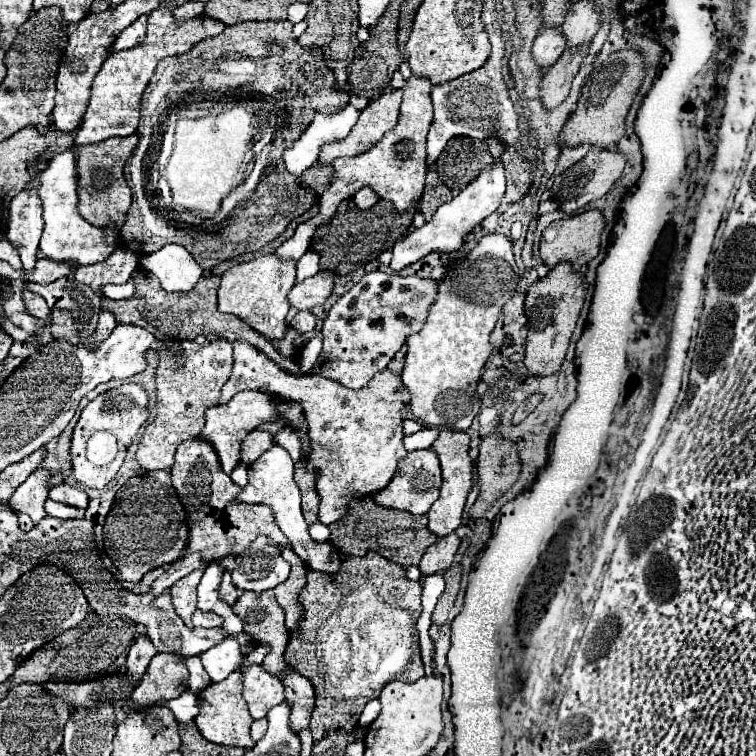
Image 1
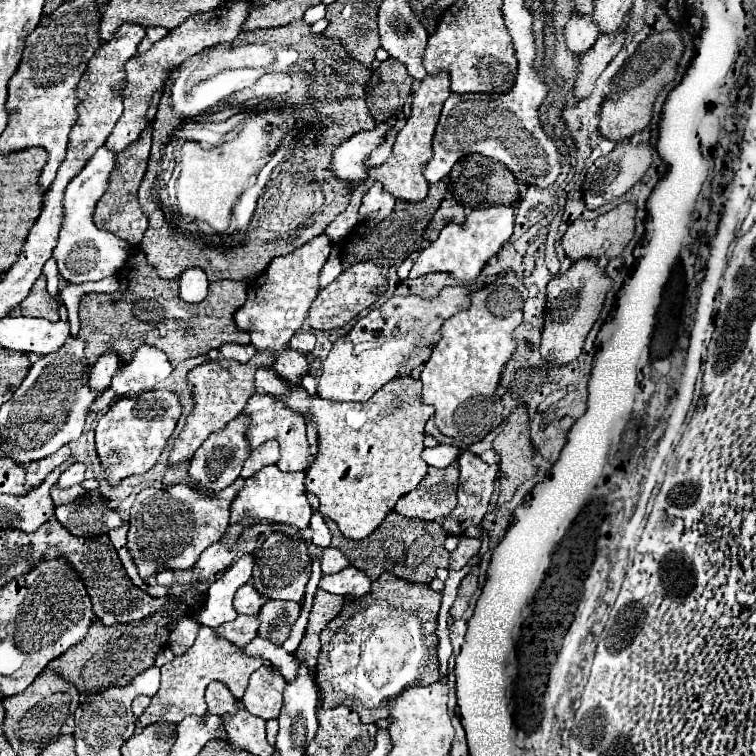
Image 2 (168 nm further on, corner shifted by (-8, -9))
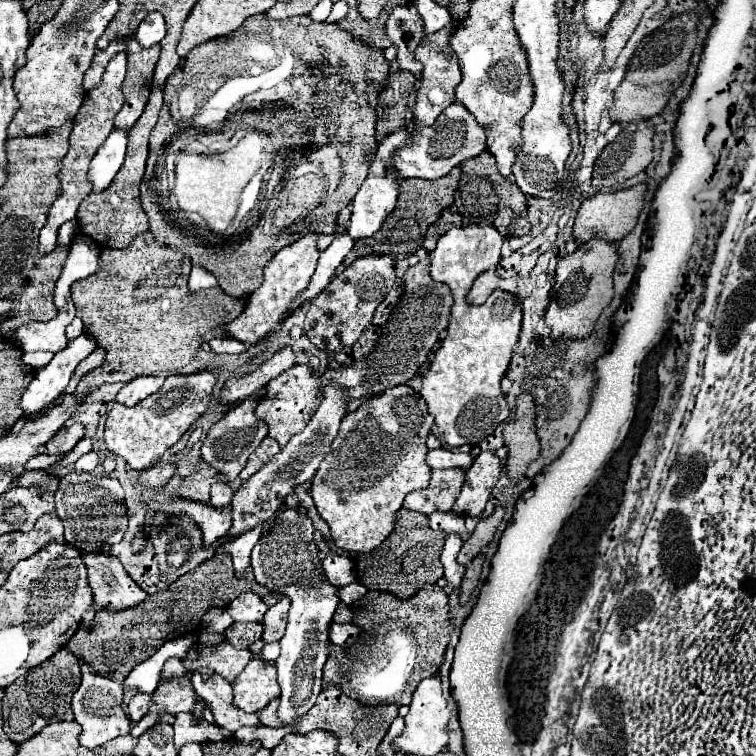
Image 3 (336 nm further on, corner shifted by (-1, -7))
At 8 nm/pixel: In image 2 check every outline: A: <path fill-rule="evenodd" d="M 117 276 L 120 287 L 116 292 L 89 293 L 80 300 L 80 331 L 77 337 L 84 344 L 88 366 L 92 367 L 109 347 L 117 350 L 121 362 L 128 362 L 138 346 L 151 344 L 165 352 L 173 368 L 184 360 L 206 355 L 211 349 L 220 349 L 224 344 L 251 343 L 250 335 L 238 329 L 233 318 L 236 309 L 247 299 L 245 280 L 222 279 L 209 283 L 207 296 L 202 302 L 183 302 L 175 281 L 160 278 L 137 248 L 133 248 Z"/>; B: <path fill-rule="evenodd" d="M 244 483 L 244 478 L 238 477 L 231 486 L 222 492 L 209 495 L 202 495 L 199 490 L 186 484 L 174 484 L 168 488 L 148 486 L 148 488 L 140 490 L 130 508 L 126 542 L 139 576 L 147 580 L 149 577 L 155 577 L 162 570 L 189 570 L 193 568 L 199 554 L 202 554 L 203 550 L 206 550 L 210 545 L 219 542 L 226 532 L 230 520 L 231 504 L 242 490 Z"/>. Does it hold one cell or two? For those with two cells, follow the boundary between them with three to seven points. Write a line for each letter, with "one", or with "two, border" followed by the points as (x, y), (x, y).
A: one
B: one

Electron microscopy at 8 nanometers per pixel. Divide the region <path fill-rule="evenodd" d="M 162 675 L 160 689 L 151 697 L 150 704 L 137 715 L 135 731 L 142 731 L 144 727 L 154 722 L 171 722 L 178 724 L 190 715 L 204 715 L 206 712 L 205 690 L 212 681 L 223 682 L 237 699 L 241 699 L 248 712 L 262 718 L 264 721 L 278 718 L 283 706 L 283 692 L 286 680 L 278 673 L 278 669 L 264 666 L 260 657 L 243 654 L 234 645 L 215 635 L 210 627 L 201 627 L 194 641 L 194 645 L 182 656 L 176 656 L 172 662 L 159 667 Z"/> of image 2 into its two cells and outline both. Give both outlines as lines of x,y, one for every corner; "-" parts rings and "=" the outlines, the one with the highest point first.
201,627
194,641
194,645
182,656
176,656
172,662
159,667
162,675
160,689
151,697
150,704
137,715
135,731
142,731
144,727
154,722
171,722
178,724
190,715
204,715
206,712
205,690
212,681
223,682
237,699
241,699
248,687
249,678
263,665
260,657
251,657
243,654
237,645
234,645
215,635
210,627
=
260,666
252,672
241,700
248,712
264,721
278,718
283,706
286,680
271,666

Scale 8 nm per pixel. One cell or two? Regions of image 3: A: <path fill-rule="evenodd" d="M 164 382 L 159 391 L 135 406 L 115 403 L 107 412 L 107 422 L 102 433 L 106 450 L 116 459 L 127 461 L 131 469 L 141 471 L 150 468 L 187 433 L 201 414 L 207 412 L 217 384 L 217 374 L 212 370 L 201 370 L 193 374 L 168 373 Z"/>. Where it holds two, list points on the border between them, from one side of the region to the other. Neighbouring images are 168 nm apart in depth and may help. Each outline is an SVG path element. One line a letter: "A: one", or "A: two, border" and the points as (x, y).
A: one

